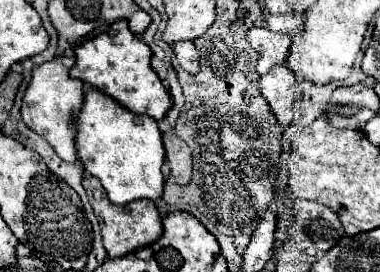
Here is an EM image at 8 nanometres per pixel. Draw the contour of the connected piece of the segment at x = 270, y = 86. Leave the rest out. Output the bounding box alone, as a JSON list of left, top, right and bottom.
[260,63,298,125]

